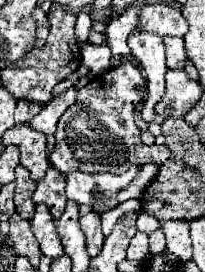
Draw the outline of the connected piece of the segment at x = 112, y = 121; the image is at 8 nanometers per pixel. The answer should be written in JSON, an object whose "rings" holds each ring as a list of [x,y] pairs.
{"rings":[[[130,60],[108,70],[100,78],[90,80],[82,90],[78,90],[76,102],[60,116],[56,128],[56,146],[50,152],[50,164],[62,174],[86,172],[86,174],[124,174],[130,166],[158,164],[162,166],[170,158],[166,144],[144,144],[140,140],[140,128],[134,122],[134,108],[146,96],[146,80],[142,78],[138,66]]]}

